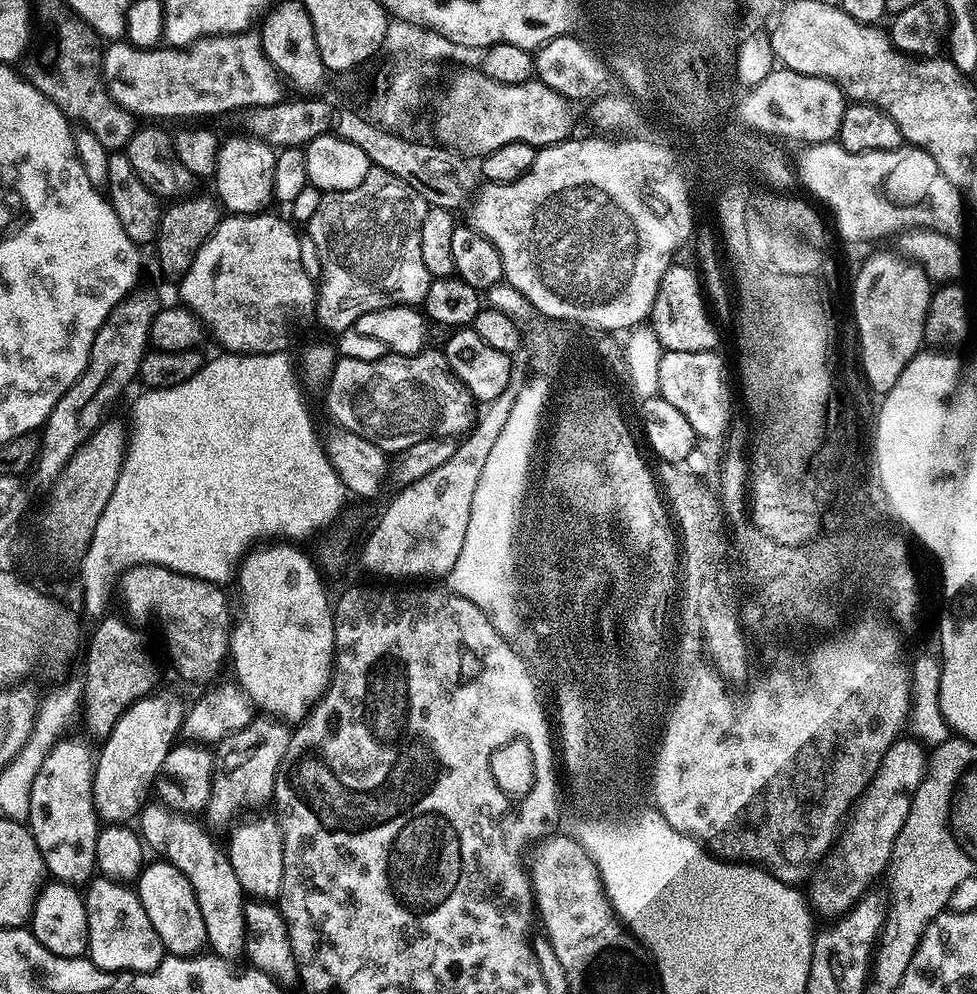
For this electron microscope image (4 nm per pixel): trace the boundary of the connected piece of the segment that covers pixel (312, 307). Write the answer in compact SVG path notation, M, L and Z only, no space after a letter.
M225 215L198 250L188 273L178 282L183 306L196 316L207 335L212 335L228 354L283 352L299 334L300 327L313 319L316 310L318 288L304 269L304 256L300 253L300 240L291 228L293 225L280 216L268 215Z

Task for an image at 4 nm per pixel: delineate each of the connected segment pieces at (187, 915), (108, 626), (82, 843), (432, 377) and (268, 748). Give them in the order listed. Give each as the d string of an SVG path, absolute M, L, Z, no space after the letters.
M167 862L159 863L149 863L140 873L140 901L154 930L158 930L158 938L162 938L165 953L194 957L206 944L206 926L202 922L202 910L198 910L198 898L194 898L194 890L182 870Z
M111 614L105 615L99 621L100 624L92 632L92 641L88 644L88 673L83 673L84 695L82 703L82 718L84 716L84 728L97 742L103 742L109 734L116 729L116 724L122 718L122 714L132 704L144 699L153 691L156 684L156 664L152 661L150 653L144 649L144 640L135 632L137 629L125 619L119 620Z
M68 741L53 747L33 782L28 829L42 854L47 873L59 883L84 886L96 872L100 829L93 804L94 758L86 747Z
M417 350L411 356L383 356L377 360L363 360L362 358L350 358L349 356L340 356L332 366L331 376L326 381L328 388L328 412L337 420L341 429L348 430L354 434L361 435L362 438L368 439L378 446L385 454L395 454L405 452L410 446L415 444L423 444L429 438L427 436L456 436L460 438L465 435L473 427L474 416L472 418L472 406L474 399L471 393L468 392L468 387L460 380L459 376L453 372L453 368L448 364L448 359L444 357L443 351L430 350L432 352L424 352L425 350Z
M260 716L252 719L246 727L230 733L213 749L214 771L211 794L204 809L209 827L231 827L240 814L260 808L273 799L277 770L289 746L291 731L281 721Z

